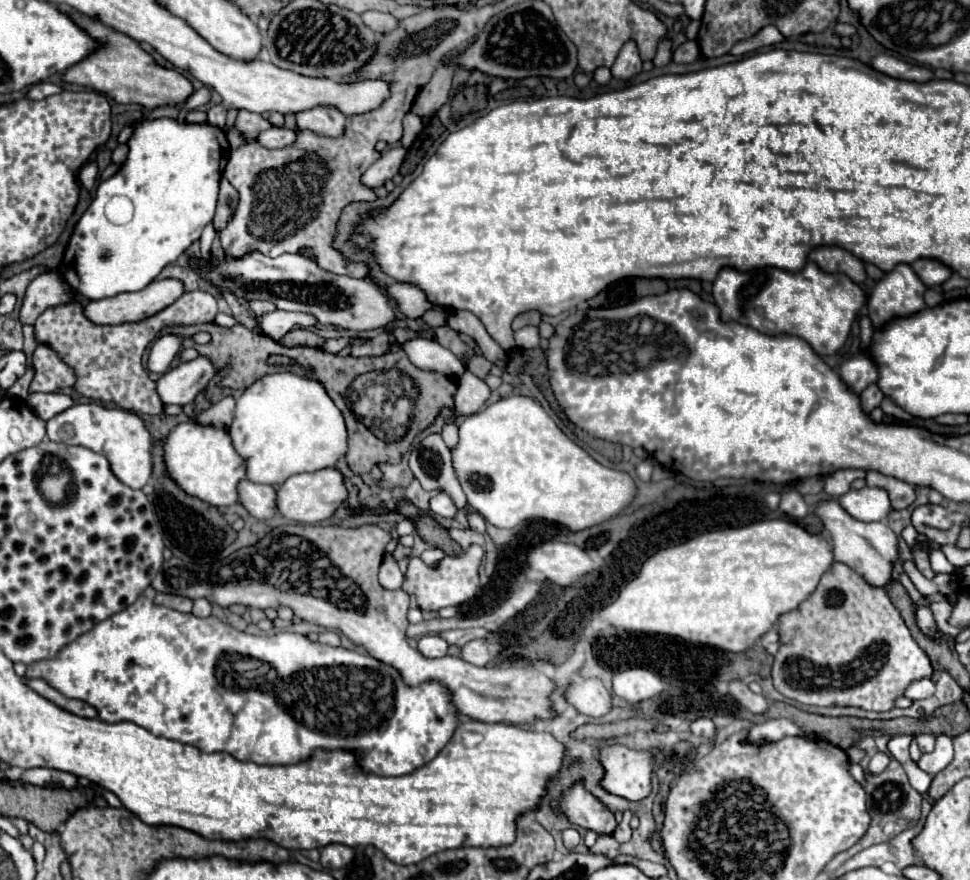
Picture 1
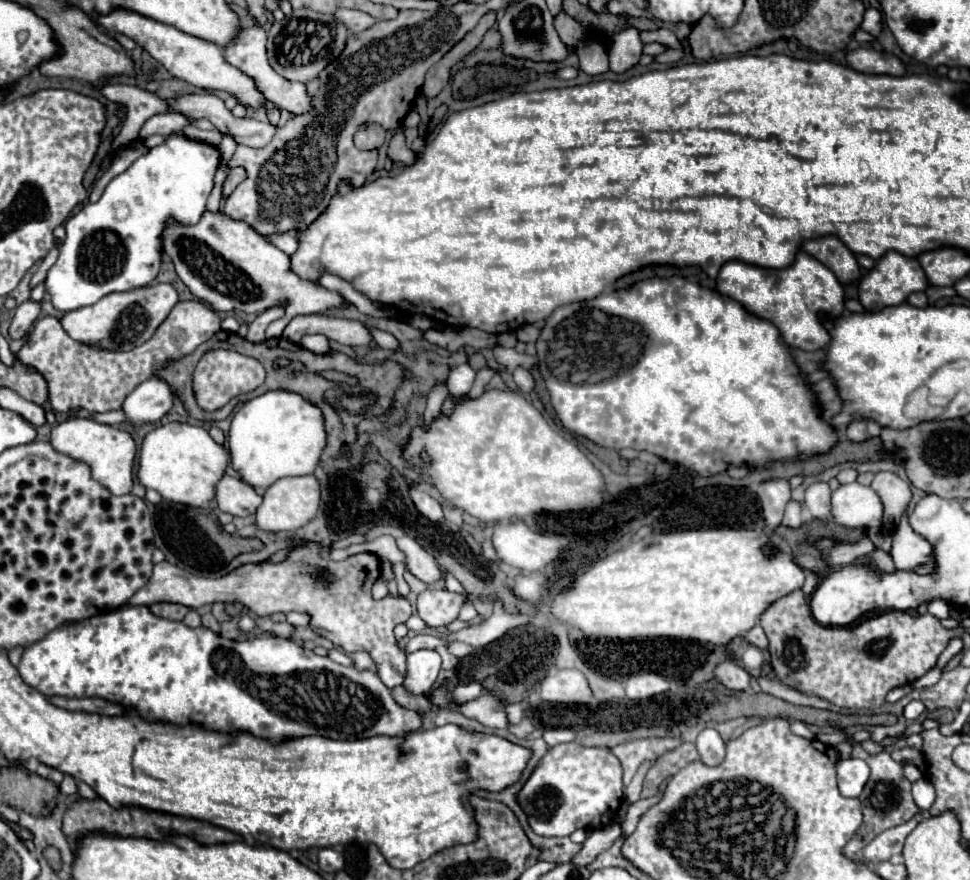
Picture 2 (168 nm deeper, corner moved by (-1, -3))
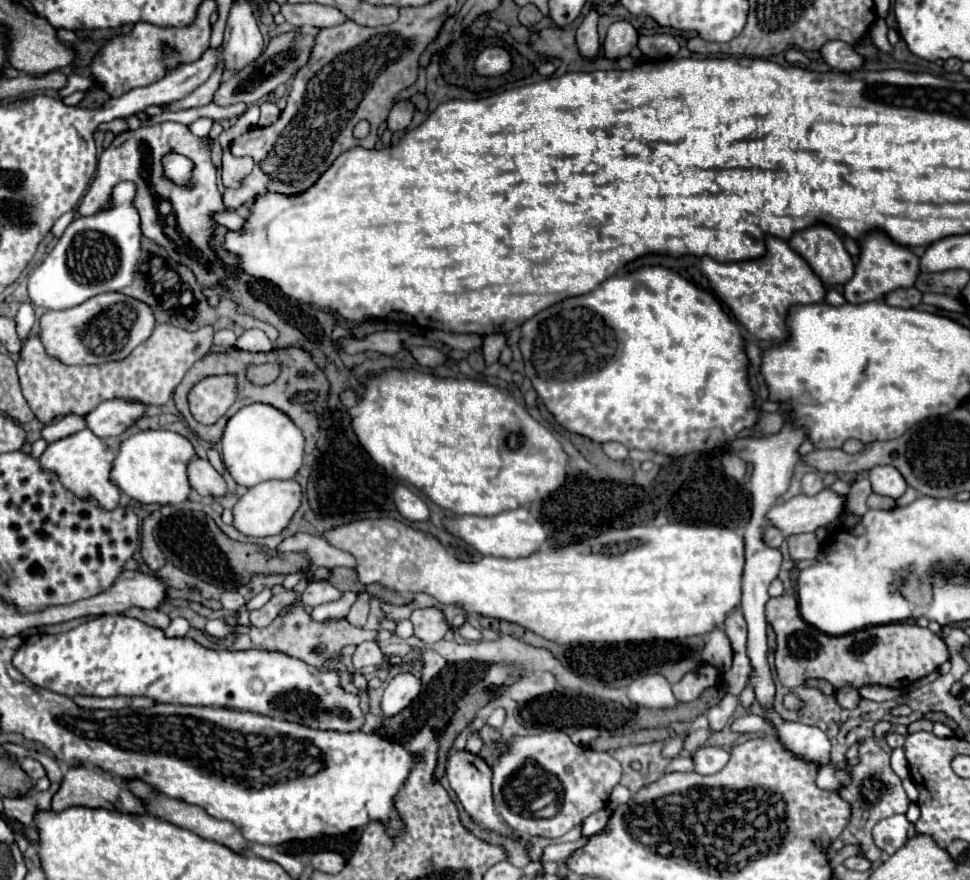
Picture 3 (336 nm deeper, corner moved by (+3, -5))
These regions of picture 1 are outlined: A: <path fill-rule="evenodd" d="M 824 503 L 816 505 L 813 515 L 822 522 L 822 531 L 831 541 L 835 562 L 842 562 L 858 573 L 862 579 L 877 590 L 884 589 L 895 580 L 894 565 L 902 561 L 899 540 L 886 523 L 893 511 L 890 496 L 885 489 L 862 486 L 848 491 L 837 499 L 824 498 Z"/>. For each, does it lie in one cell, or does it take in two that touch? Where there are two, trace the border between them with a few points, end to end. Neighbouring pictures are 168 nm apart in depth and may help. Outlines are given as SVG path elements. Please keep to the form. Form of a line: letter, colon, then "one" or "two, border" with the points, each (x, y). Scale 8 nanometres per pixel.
A: two, border (836, 499), (851, 516), (859, 520), (885, 521)

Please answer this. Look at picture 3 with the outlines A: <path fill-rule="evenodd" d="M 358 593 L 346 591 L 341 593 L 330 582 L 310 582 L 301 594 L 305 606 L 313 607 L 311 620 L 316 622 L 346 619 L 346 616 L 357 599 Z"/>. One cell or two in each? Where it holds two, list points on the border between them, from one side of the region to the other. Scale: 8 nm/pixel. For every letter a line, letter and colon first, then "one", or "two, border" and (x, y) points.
A: two, border (342, 593), (338, 599), (313, 607)

